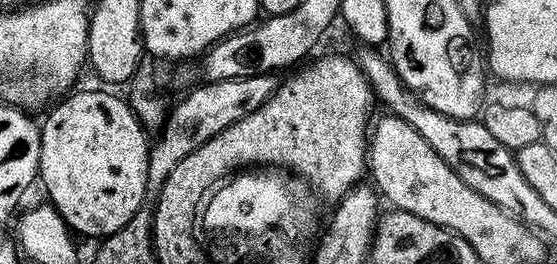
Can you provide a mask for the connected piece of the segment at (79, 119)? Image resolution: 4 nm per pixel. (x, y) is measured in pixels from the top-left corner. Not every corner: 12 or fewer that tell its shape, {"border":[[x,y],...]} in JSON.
{"border":[[75,91],[49,109],[40,184],[79,237],[141,206],[151,145],[133,107]]}

